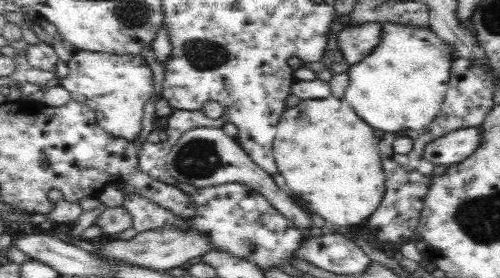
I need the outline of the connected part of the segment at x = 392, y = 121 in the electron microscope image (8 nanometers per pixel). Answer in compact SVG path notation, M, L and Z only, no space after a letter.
M384 22L380 27L382 27L380 44L368 54L368 57L349 68L349 85L345 90L344 99L354 113L366 124L372 126L372 129L381 130L384 133L400 131L407 133L425 129L442 110L453 63L451 48L428 26L417 28L409 24L404 26L395 22Z

